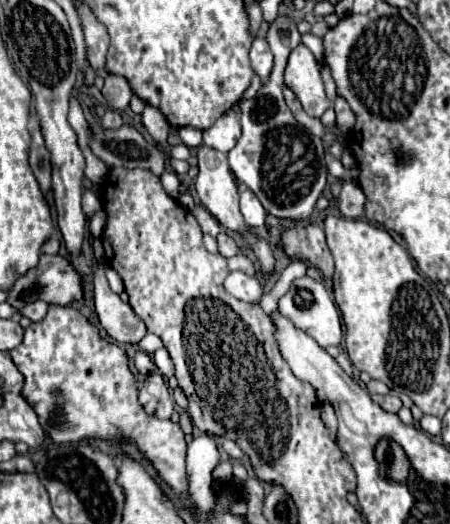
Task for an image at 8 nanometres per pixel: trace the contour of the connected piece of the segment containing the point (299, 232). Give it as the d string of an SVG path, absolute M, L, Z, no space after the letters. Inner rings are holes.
M297 223L287 229L281 237L283 251L287 257L297 257L315 265L327 279L333 277L333 257L325 243L325 233L317 225Z

